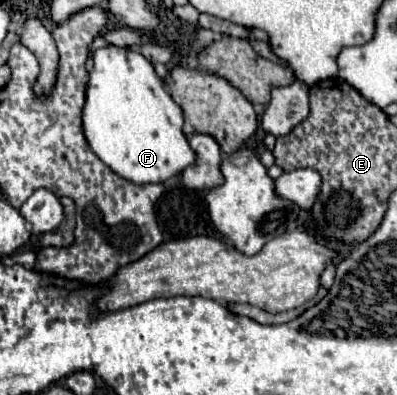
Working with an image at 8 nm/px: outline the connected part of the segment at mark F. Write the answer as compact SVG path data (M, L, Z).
M109 44L93 52L95 66L89 74L87 98L83 106L83 130L91 150L121 178L135 184L165 182L171 176L177 176L183 168L195 162L195 152L189 148L187 138L183 136L183 112L167 94L161 78L157 76L153 64L137 50Z

